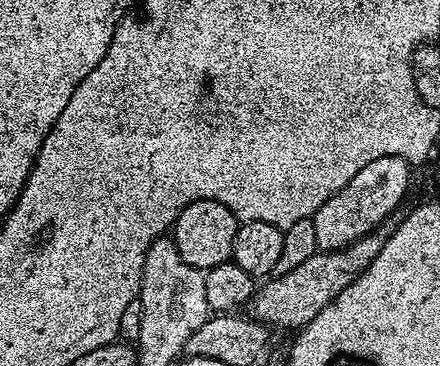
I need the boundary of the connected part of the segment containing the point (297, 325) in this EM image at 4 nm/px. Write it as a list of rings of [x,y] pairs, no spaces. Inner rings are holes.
[[[398,208],[390,216],[386,216],[386,220],[382,220],[382,224],[378,224],[375,232],[363,234],[361,238],[356,238],[343,250],[318,252],[314,256],[310,256],[310,260],[306,260],[301,266],[294,268],[294,272],[286,272],[286,276],[269,277],[252,295],[251,317],[269,328],[281,326],[284,330],[292,330],[291,332],[303,330],[306,324],[310,324],[310,320],[314,320],[314,316],[318,316],[318,312],[322,312],[322,308],[326,308],[326,304],[330,304],[340,295],[342,288],[346,288],[351,282],[358,280],[358,276],[362,276],[362,272],[366,272],[366,268],[370,268],[370,264],[374,264],[374,256],[378,256],[378,252],[382,252],[386,240],[390,240],[390,236],[394,236],[394,232],[402,224],[404,216],[405,211]]]

